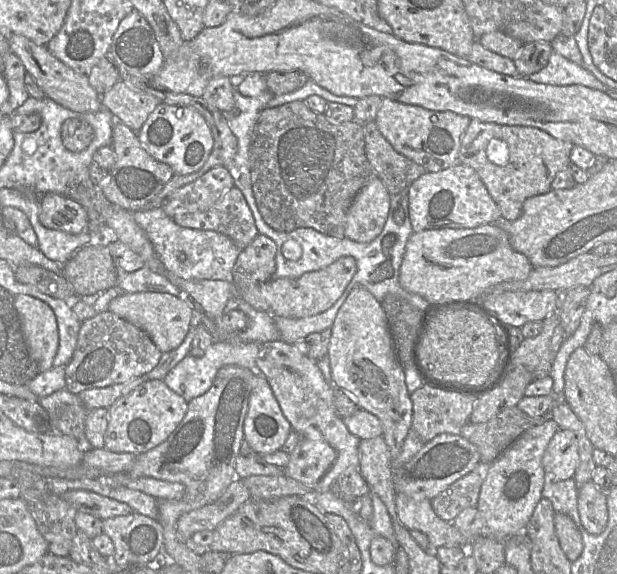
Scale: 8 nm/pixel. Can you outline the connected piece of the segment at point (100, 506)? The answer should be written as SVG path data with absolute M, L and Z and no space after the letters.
M71 490L61 495L62 499L78 512L90 514L100 520L128 515L132 508L123 502L86 490Z

